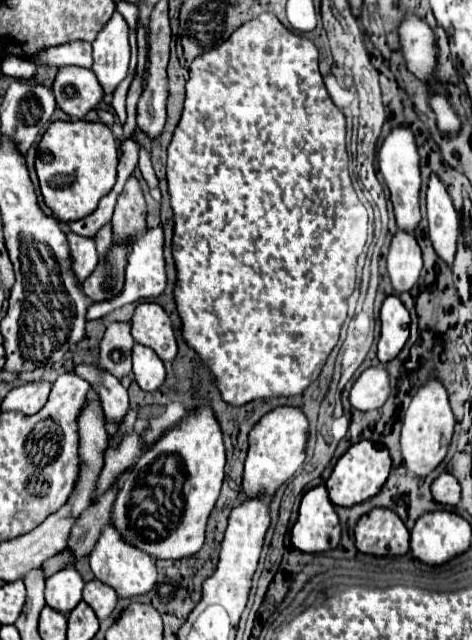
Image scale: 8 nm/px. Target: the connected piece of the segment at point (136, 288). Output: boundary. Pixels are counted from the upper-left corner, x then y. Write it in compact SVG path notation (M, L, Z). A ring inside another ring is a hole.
M146 229L142 237L138 237L132 245L132 257L128 255L126 275L124 275L124 289L112 297L112 301L92 303L88 309L88 319L98 319L108 315L112 309L122 307L126 303L134 303L140 297L158 297L166 289L166 261L164 261L164 229Z

